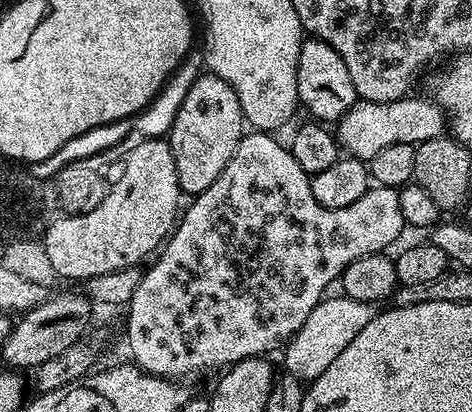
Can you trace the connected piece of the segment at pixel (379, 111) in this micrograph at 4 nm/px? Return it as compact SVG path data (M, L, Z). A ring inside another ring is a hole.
M410 94L404 100L376 104L370 100L358 99L356 104L347 110L335 128L335 135L340 147L348 155L359 160L369 161L387 146L396 144L419 145L431 138L442 135L447 128L446 113L432 99L420 100L417 94Z

